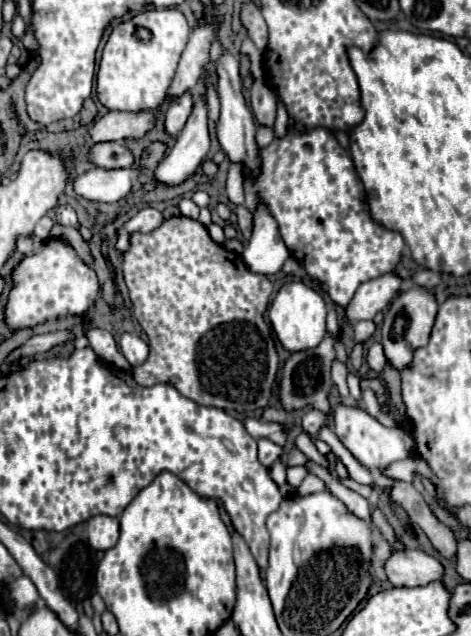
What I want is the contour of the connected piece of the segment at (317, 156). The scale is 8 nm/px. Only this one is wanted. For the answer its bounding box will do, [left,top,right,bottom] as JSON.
[244,123,404,307]

